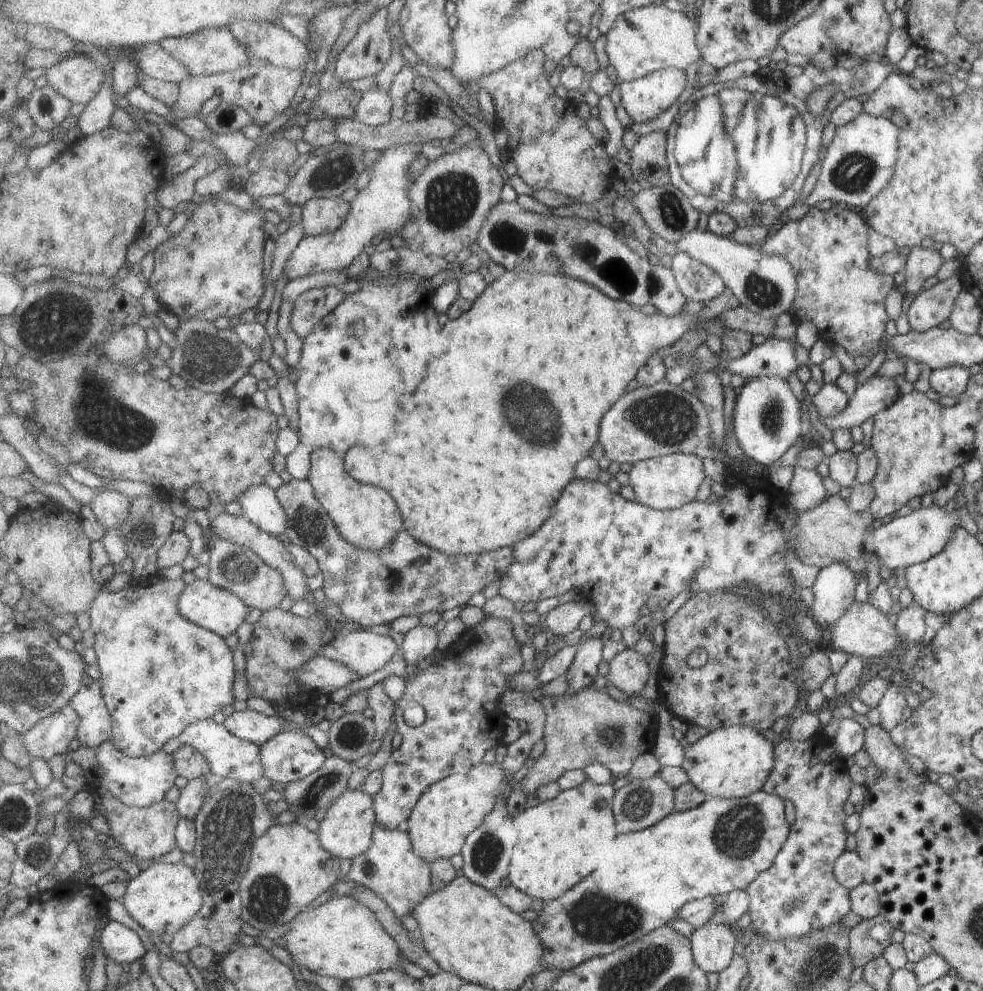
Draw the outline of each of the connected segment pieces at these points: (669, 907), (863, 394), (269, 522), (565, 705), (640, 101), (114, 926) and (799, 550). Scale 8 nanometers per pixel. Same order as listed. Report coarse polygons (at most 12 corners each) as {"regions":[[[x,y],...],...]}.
{"regions":[[[708,797],[618,836],[532,929],[572,970],[747,889],[784,798]],[[875,375],[855,390],[843,411],[819,416],[830,432],[850,431],[891,405],[892,379]],[[268,484],[240,502],[244,514],[270,535],[287,536],[289,516]],[[549,695],[526,796],[596,763],[627,777],[654,752],[657,704]],[[658,71],[620,82],[634,122],[668,112],[686,92],[688,74]],[[109,921],[105,954],[127,967],[149,951],[137,931]],[[829,494],[799,514],[794,552],[821,570],[866,575],[871,512]]]}

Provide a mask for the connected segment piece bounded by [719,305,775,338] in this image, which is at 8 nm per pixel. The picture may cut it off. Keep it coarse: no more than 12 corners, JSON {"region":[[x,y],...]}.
{"region":[[742,305],[719,314],[728,329],[772,336],[774,319]]}

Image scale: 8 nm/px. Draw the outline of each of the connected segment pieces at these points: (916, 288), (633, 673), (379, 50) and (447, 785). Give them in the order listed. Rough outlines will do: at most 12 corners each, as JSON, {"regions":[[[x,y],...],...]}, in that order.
{"regions":[[[913,247],[904,267],[906,296],[922,291],[944,262],[934,248]],[[628,648],[610,663],[610,683],[631,696],[644,692],[652,668]],[[390,12],[364,22],[336,61],[347,82],[375,77],[394,54]],[[503,763],[431,786],[409,823],[430,863],[463,854],[496,808]]]}

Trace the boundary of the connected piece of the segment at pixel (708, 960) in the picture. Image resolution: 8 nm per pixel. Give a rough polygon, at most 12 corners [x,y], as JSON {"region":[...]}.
{"region":[[726,924],[695,929],[692,952],[705,973],[735,958],[735,933]]}

